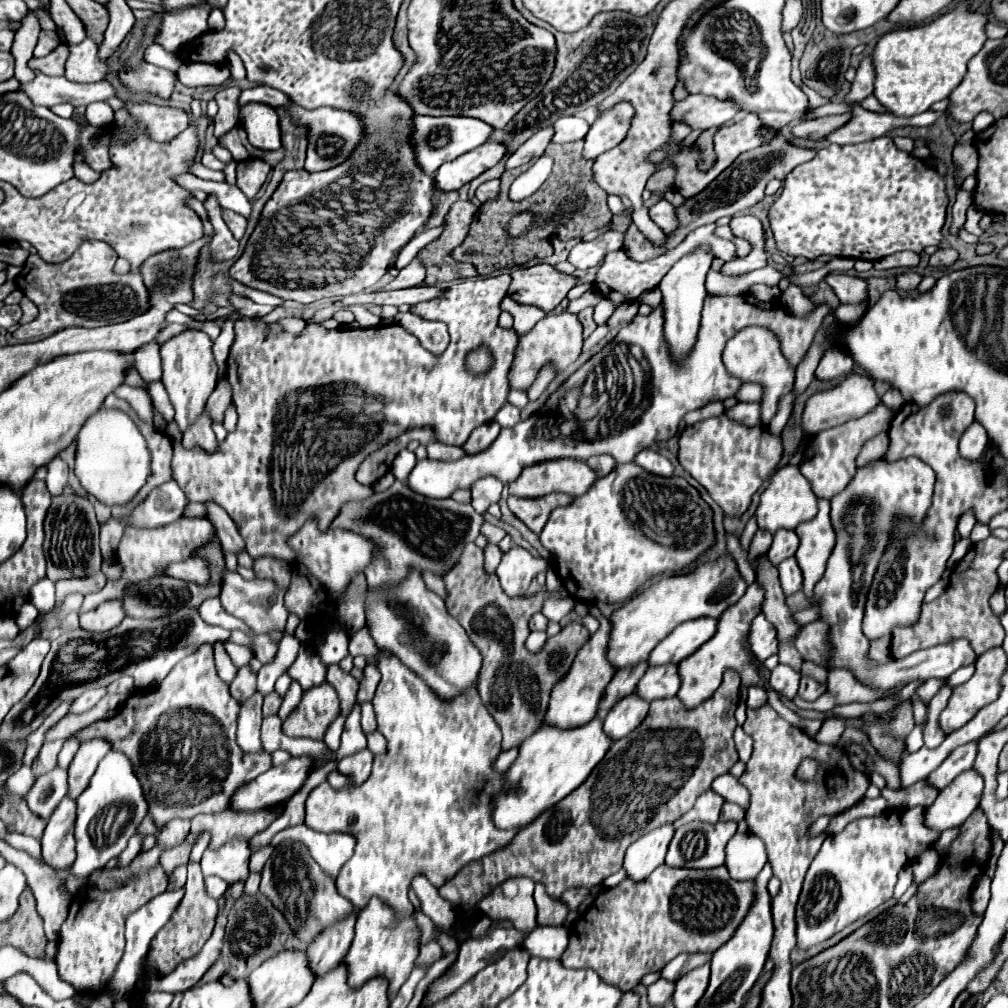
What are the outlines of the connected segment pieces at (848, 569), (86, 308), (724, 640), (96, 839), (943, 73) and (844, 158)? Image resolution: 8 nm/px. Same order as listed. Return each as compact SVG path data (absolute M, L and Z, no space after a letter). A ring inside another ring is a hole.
M906 458L898 462L874 460L868 466L858 468L852 484L830 500L832 506L830 516L836 530L836 546L828 560L822 580L814 588L816 600L820 600L816 602L816 606L822 610L822 620L832 624L830 644L834 650L830 668L846 666L860 682L868 682L872 684L872 688L892 688L896 684L908 684L912 680L928 680L928 678L946 680L952 672L976 660L970 642L964 638L952 640L942 646L918 650L890 664L874 664L866 658L868 638L862 634L864 600L872 584L876 566L890 540L890 528L898 512L910 516L916 524L922 522L932 502L934 480L936 480L934 470L918 458Z
M86 240L64 264L48 264L36 252L32 252L24 264L24 270L16 278L16 286L24 290L24 296L32 300L40 314L34 322L14 330L14 338L28 342L46 338L68 326L96 328L106 324L118 324L148 310L148 292L140 274L116 274L116 252L100 240Z
M756 582L750 584L746 594L724 612L724 616L718 622L716 634L706 644L702 644L692 656L688 656L684 662L678 664L680 666L680 680L682 680L682 686L678 690L678 698L684 702L684 706L694 708L694 706L702 704L704 700L708 700L714 694L714 690L720 686L722 674L726 670L738 672L744 688L750 688L750 686L766 688L766 680L760 674L758 666L754 664L754 660L748 654L748 648L744 644L750 634L752 620L762 612L762 602L764 602L764 588L760 588L760 584L756 584Z
M108 752L100 762L96 774L92 776L90 786L80 794L78 812L98 812L78 814L76 818L76 852L78 858L70 870L56 870L64 880L68 874L78 878L88 878L94 870L100 870L108 864L108 860L118 858L118 854L126 848L128 840L136 834L138 824L148 814L148 802L144 800L144 790L140 788L140 780L136 778L130 760L120 752ZM124 816L124 818L122 818ZM90 822L92 822L92 838L90 838Z
M960 4L952 12L922 26L898 28L884 34L872 52L876 66L874 96L896 116L926 112L934 102L948 98L964 78L968 60L984 46L986 24L986 12L970 10L966 4Z
M882 136L852 146L828 144L810 162L796 166L786 176L782 194L770 206L768 220L776 248L786 256L804 256L808 260L818 256L840 256L876 262L902 250L920 254L930 244L938 246L944 240L942 226L946 208L948 194L942 176L912 154L898 150L890 136Z

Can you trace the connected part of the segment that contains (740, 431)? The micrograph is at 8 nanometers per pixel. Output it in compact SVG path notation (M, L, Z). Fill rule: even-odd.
M726 414L708 418L694 426L688 426L680 434L680 466L702 484L712 500L722 508L724 516L742 516L756 490L772 474L782 458L782 440L772 436L766 428L742 426L732 422Z

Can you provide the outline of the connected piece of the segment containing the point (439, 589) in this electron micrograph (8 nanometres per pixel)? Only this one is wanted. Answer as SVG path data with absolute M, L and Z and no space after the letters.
M429 571L422 573L422 578L424 579L428 589L438 594L443 600L447 598L448 594L446 592L445 584L441 578L435 576Z

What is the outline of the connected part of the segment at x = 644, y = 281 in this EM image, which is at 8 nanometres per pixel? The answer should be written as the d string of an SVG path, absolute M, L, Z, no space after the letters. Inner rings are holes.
M706 224L706 226L700 226L696 230L692 230L678 246L674 246L672 250L666 250L664 254L660 254L658 258L654 260L648 260L648 262L634 262L632 258L626 256L624 250L616 250L616 252L608 252L608 256L604 256L604 262L600 264L598 272L596 272L596 280L594 280L594 286L596 290L606 298L610 300L614 306L620 306L622 302L628 302L628 300L636 300L644 290L648 288L656 288L660 284L660 280L666 276L666 272L672 268L674 262L678 262L684 254L696 250L698 246L710 246L712 254L722 258L722 260L734 260L736 258L736 248L730 240L724 240L724 238L718 238L714 234L714 228L716 224Z

